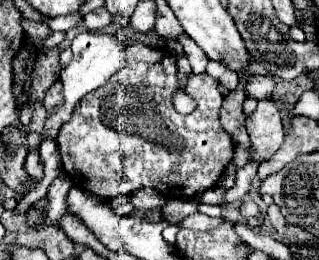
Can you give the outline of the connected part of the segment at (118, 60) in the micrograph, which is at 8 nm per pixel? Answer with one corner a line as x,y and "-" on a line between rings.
80,33
76,35
76,39
72,41
72,61
66,69
62,69
60,73
60,83
62,83
62,95
64,95
64,107
56,107
52,115
48,115
46,119
46,135
56,139
60,127
70,119
76,103
90,91
102,87
104,83
108,83
108,79
126,63
126,43
122,43
116,35
110,33

